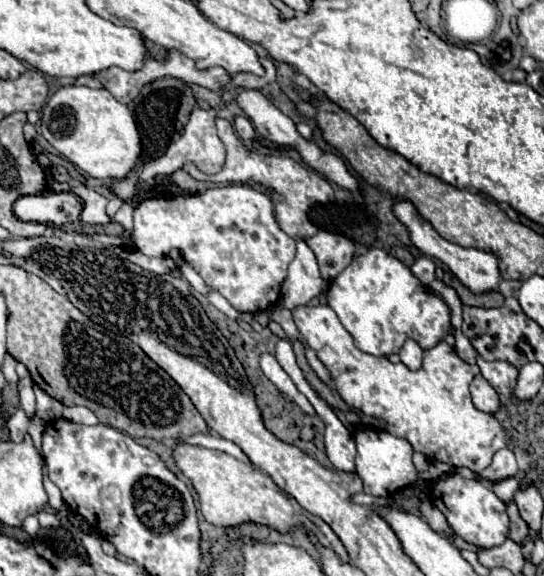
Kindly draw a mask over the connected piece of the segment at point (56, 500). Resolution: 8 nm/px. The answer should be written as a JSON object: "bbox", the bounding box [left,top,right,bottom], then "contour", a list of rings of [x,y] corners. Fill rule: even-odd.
{"bbox":[43,465,63,509],"contour":[[[43,465],[43,487],[45,487],[47,495],[49,495],[49,505],[51,505],[53,509],[61,509],[61,507],[63,507],[61,493],[59,493],[59,489],[49,481],[49,477],[47,477],[47,467],[45,467],[45,465]]]}

